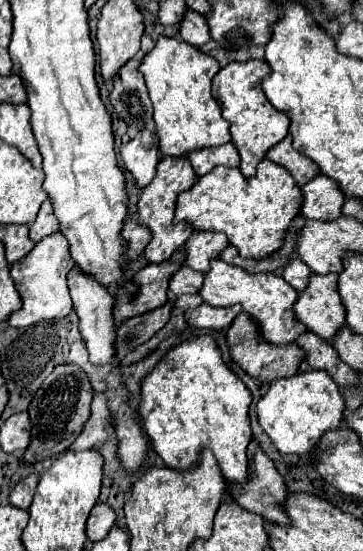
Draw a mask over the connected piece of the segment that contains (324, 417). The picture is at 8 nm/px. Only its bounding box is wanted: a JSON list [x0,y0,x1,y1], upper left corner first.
[257,370,343,454]

